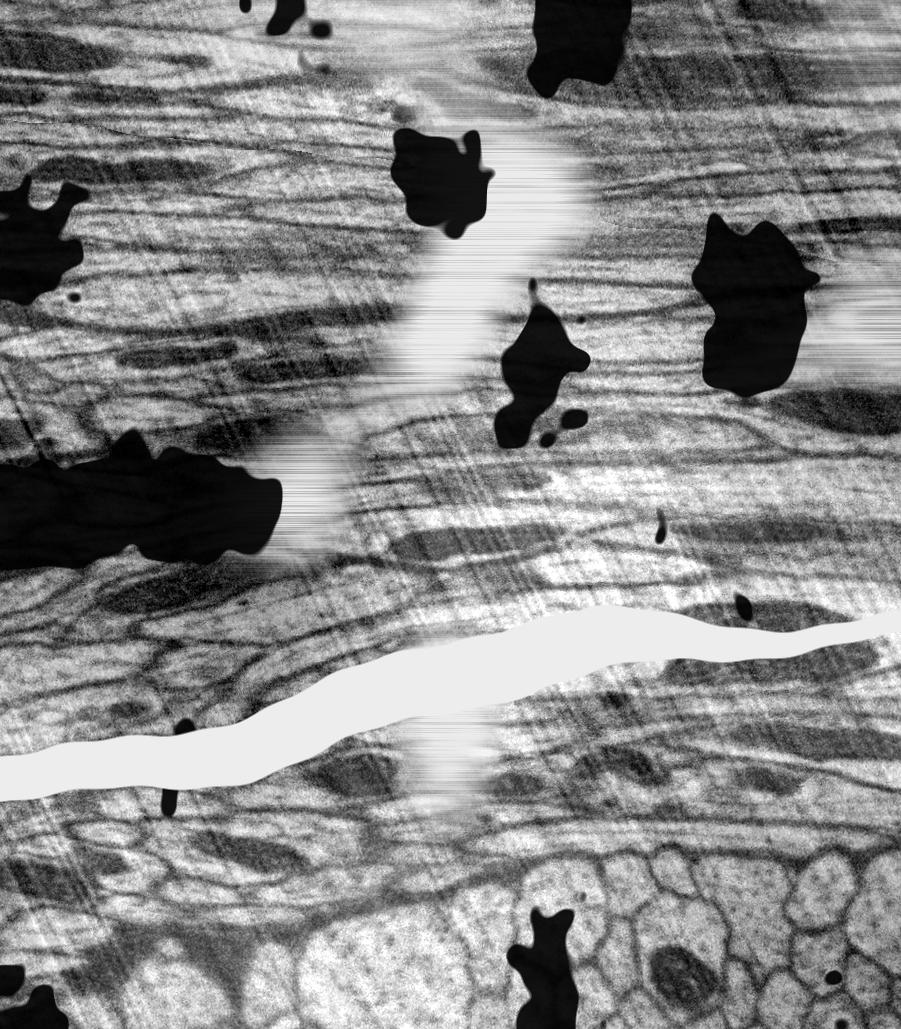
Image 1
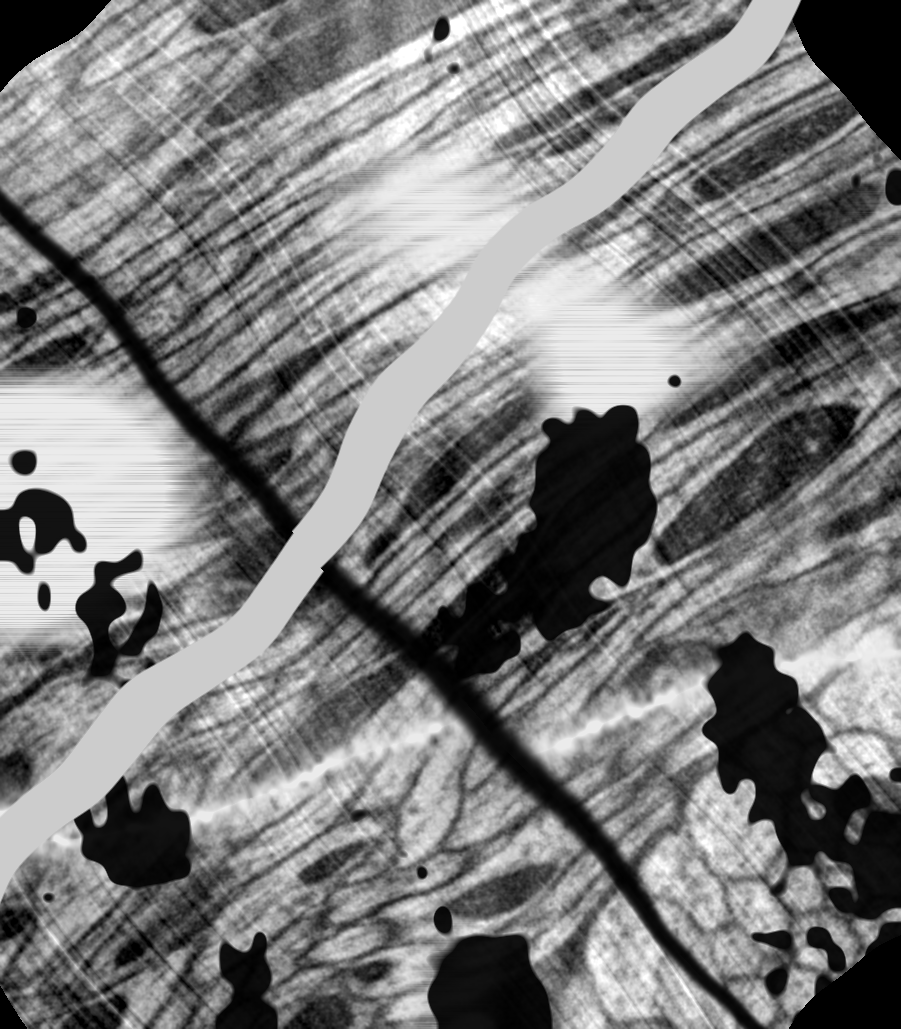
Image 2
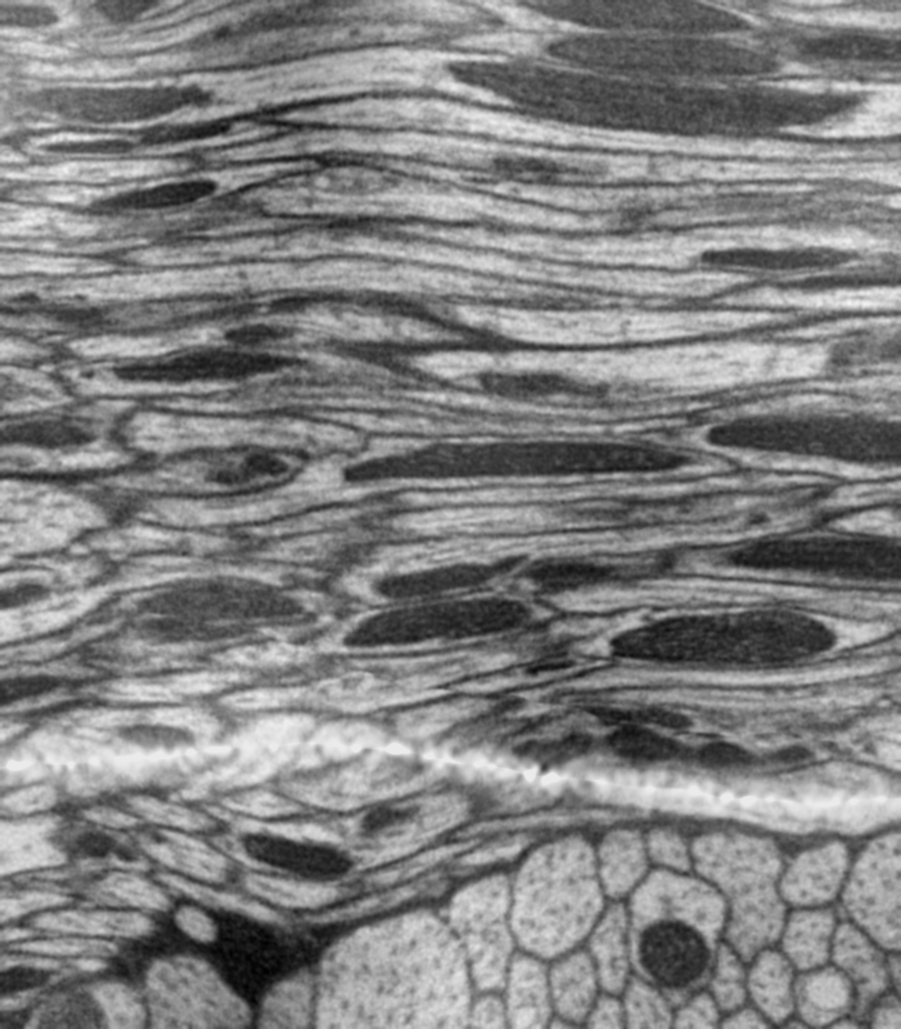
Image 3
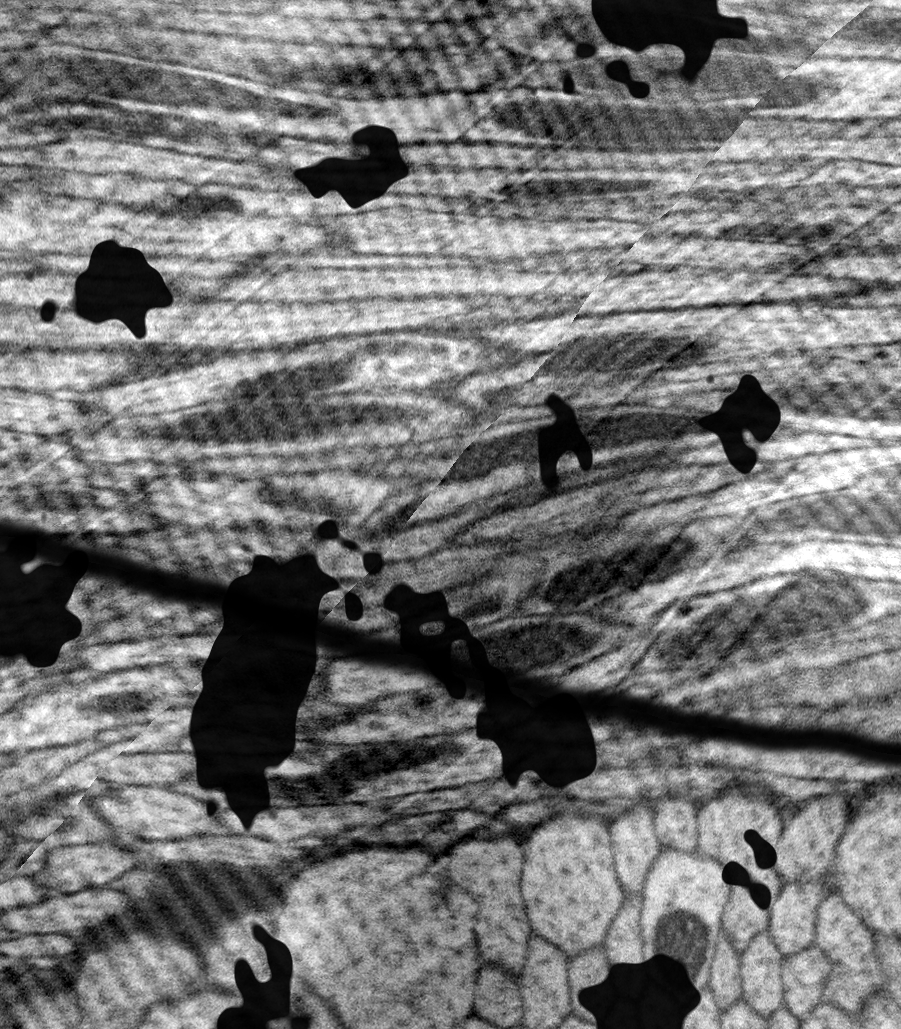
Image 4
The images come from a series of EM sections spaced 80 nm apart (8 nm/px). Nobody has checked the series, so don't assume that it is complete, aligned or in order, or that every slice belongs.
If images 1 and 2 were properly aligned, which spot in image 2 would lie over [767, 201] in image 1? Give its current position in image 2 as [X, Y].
[526, 98]

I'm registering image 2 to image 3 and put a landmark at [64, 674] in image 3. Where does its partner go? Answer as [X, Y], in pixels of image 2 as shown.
[232, 854]

